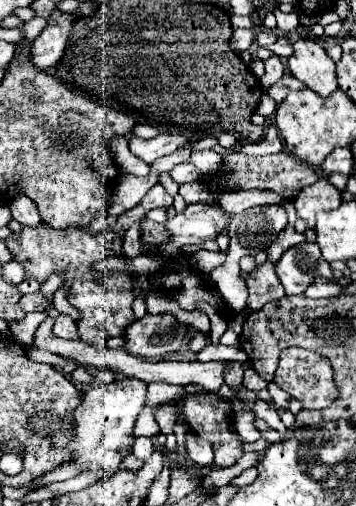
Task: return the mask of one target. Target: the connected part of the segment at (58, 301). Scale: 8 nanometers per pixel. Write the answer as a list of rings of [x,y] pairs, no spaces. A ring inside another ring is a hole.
[[[61,290],[55,292],[55,296],[53,296],[53,306],[55,306],[61,314],[69,314],[69,316],[75,318],[75,322],[79,322],[79,312],[73,312],[73,306],[67,302],[67,296],[65,296]]]

